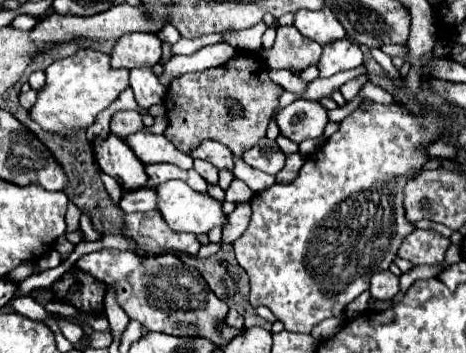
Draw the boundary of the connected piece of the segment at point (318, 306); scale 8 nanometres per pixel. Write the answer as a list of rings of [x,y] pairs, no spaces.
[[[371,102],[371,106],[367,110],[363,110],[361,106],[355,108],[349,116],[345,116],[339,124],[339,130],[313,154],[309,154],[305,158],[305,164],[299,172],[299,176],[289,182],[289,184],[273,184],[271,188],[255,194],[251,198],[251,222],[249,228],[243,232],[241,238],[237,238],[233,242],[233,250],[235,250],[235,258],[237,264],[249,274],[249,284],[251,284],[251,292],[249,292],[249,302],[257,308],[257,306],[267,306],[279,322],[285,324],[287,332],[301,332],[301,334],[311,334],[311,330],[325,318],[331,316],[341,316],[341,312],[345,310],[345,306],[355,300],[361,292],[365,292],[369,288],[369,278],[375,272],[387,270],[389,264],[393,262],[393,258],[397,256],[397,250],[401,246],[401,240],[411,234],[415,230],[415,224],[407,220],[405,212],[403,212],[403,188],[407,184],[407,180],[411,180],[411,176],[417,176],[423,166],[429,162],[429,152],[427,146],[437,142],[439,138],[449,134],[449,126],[443,118],[443,112],[439,108],[431,108],[425,102],[419,104],[419,114],[417,112],[405,112],[403,106],[399,102],[393,102],[391,106],[379,104],[379,102]]]

